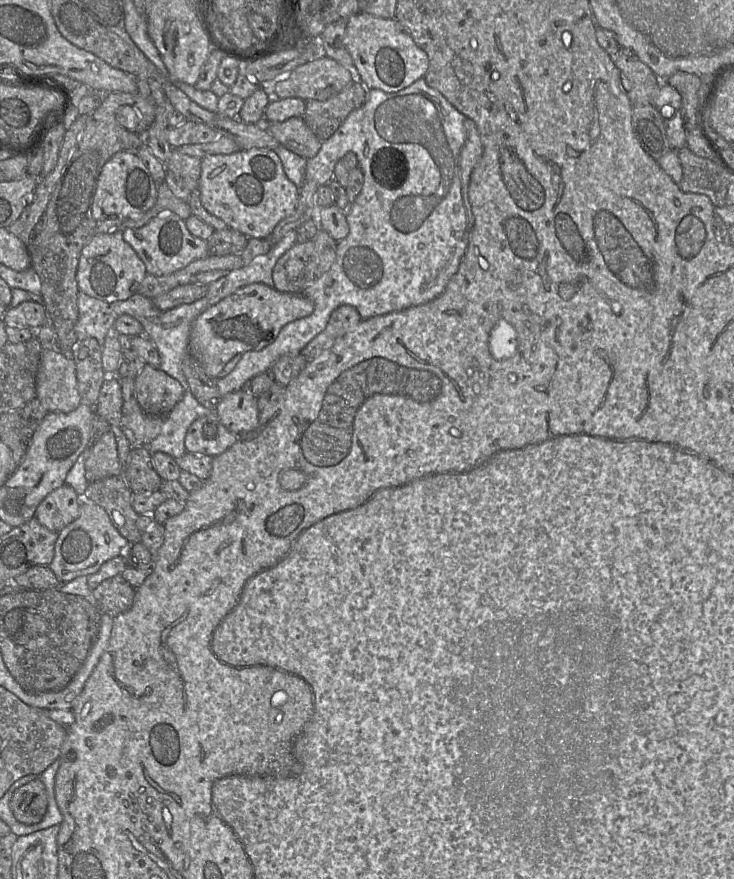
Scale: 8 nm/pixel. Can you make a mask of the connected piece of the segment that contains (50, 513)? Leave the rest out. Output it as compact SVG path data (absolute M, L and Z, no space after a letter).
M64 484L50 492L38 505L34 517L47 529L60 532L80 514L80 496Z

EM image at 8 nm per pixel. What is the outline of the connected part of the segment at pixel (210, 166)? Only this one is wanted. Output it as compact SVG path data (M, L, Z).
M251 148L202 158L199 191L201 203L206 211L221 219L227 227L248 238L268 239L276 225L295 212L300 188L287 178L281 160L274 150Z

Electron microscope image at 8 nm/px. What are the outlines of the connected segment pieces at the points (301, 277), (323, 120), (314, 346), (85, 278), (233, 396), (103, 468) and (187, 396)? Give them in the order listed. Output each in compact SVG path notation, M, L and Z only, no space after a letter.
M314 241L296 242L275 263L274 288L282 293L302 293L316 279L316 267Z
M354 80L341 92L325 100L307 100L304 121L314 134L325 141L331 137L348 115L361 107L367 98L368 89Z
M351 305L339 306L331 313L325 329L313 338L300 353L307 362L311 361L322 350L331 346L336 340L358 325L361 319L355 307Z
M122 232L95 234L81 250L76 271L77 285L80 291L90 297L106 302L126 300L135 293L146 276L146 267L134 249L124 241Z
M242 389L223 396L214 411L221 423L236 435L246 434L258 425L257 398Z
M111 431L89 447L90 453L85 462L85 477L89 482L123 474L116 439Z
M184 392L182 399L165 416L161 433L147 446L151 453L164 452L174 459L187 453L185 436L190 425L211 410L202 406L191 393Z

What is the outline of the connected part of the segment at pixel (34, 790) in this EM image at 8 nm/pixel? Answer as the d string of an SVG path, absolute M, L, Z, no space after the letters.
M40 778L19 787L11 797L10 808L20 823L33 825L42 821L48 808L48 799Z

